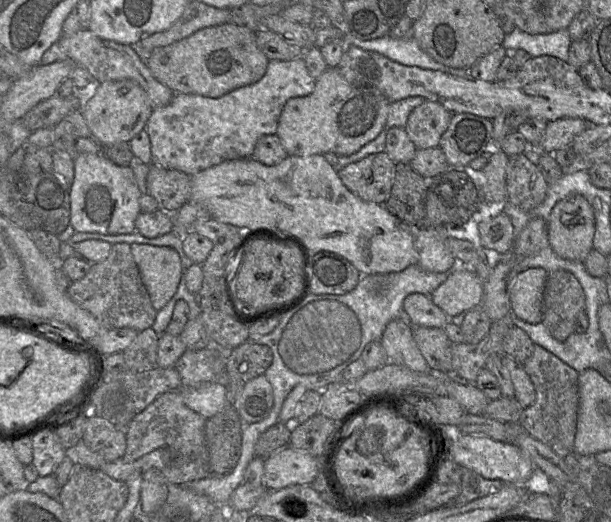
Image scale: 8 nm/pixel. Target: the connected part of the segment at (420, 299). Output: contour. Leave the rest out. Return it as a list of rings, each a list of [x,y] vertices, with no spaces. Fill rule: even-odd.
[[[413,293],[403,302],[404,316],[412,326],[442,328],[449,322],[448,315],[436,306],[429,295]]]

